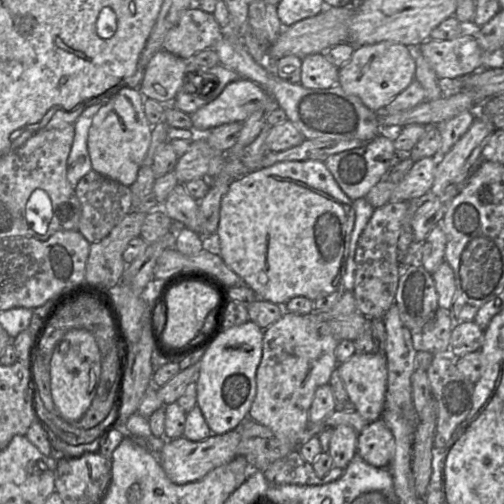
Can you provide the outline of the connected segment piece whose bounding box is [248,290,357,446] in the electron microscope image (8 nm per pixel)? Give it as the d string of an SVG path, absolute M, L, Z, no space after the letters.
M342 290L340 300L330 309L308 314L285 311L278 321L264 329L262 359L256 372L257 391L248 418L268 427L281 442L299 446L305 443L304 430L314 393L319 386L329 383L338 365L335 349L339 340L321 335L319 325L356 311L353 291Z

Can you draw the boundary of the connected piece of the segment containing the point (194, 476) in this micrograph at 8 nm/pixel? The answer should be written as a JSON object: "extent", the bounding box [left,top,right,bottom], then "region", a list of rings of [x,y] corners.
{"extent":[157,429,240,485],"region":[[[236,429],[224,434],[211,435],[209,438],[194,442],[184,436],[166,440],[157,458],[168,478],[175,484],[183,485],[203,478],[211,470],[231,462],[236,457],[240,434]]]}

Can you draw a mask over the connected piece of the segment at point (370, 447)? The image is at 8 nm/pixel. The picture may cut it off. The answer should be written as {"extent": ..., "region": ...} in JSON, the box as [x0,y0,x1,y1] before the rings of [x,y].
{"extent":[357,417,394,468],"region":[[[381,417],[369,423],[358,434],[357,454],[372,466],[387,468],[394,450],[393,433]]]}

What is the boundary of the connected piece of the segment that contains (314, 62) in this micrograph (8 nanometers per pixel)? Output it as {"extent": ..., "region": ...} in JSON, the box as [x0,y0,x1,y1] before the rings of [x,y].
{"extent":[300,53,339,89],"region":[[[325,53],[311,54],[302,59],[300,84],[309,89],[327,89],[338,84],[339,68],[334,66]]]}

